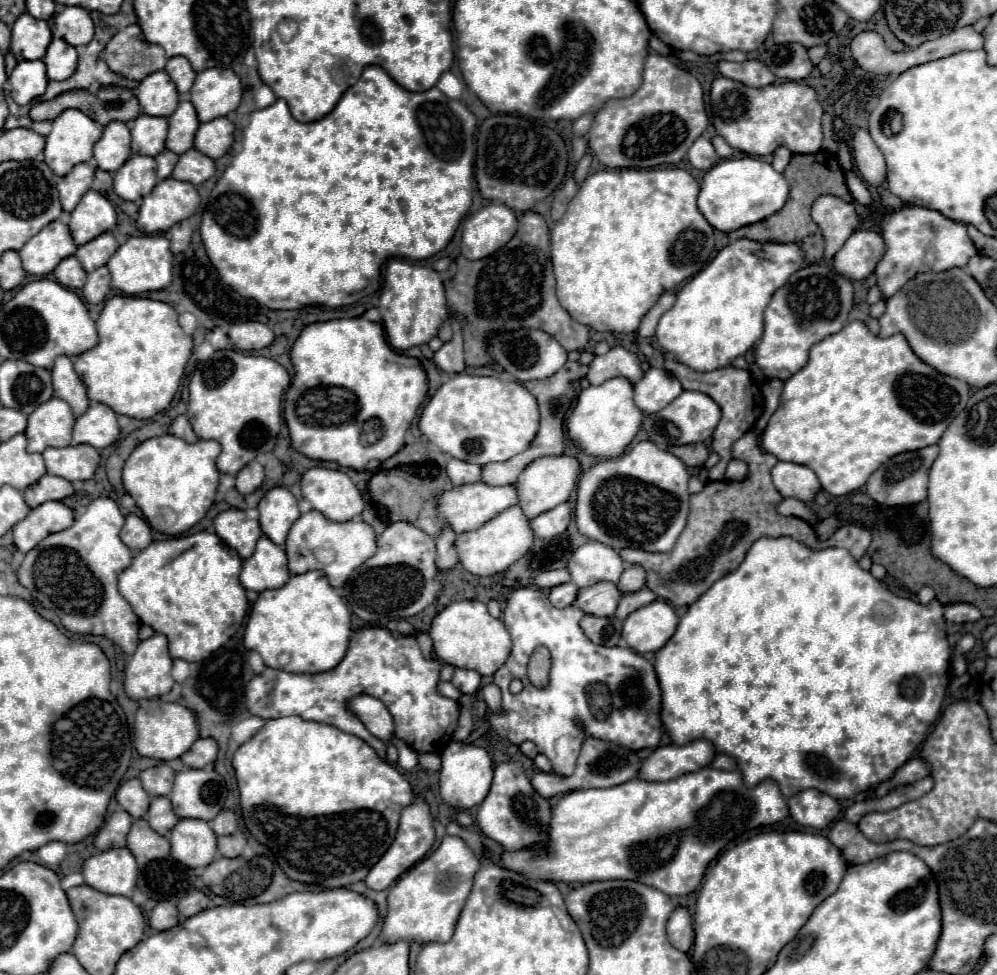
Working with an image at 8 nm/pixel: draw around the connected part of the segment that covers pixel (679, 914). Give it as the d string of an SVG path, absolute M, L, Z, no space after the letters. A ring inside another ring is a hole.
M676 907L672 911L672 917L668 919L668 925L666 925L666 933L668 933L670 943L676 949L686 953L692 947L694 929L692 929L692 917L686 907Z

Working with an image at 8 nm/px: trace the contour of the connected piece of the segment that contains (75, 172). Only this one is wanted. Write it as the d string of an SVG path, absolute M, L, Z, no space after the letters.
M88 163L76 165L68 175L58 179L58 193L60 193L60 205L66 213L70 213L80 197L90 189L94 179L94 169Z

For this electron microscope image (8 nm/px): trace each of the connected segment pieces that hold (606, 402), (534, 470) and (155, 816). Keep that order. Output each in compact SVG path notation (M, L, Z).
M614 377L604 381L602 385L596 387L590 385L582 389L582 393L576 399L576 405L566 417L566 433L572 445L578 451L598 459L620 457L636 437L640 425L642 425L642 413L634 405L632 383L624 377Z
M560 455L560 457L540 457L540 459L532 461L520 473L520 477L516 481L518 507L524 509L524 515L528 519L534 519L540 513L544 513L548 509L554 509L560 503L566 503L568 497L570 497L570 493L572 493L572 489L574 489L578 473L580 473L578 461L572 459L572 457L566 457L566 455Z
M154 797L148 809L148 817L144 817L152 831L160 835L168 835L172 827L178 823L178 817L172 813L172 805L168 797Z

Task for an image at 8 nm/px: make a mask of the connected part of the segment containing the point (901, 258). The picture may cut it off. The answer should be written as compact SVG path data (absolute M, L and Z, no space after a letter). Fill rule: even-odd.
M906 205L898 209L888 209L880 219L880 235L884 239L886 251L884 257L878 261L874 275L876 285L886 301L914 275L928 271L940 273L952 267L964 267L968 259L978 253L966 233L966 225L950 221L938 211L918 205Z

